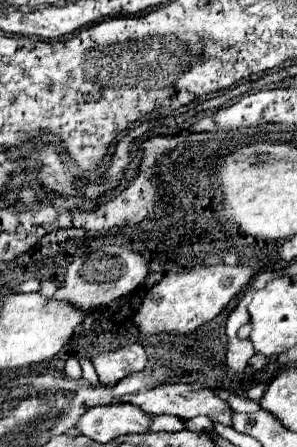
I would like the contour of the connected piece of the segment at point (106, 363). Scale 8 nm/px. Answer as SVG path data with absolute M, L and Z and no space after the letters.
M128 344L118 350L100 352L92 358L92 366L100 382L110 386L116 378L124 378L124 374L130 374L132 370L142 370L146 366L146 350L140 344Z

